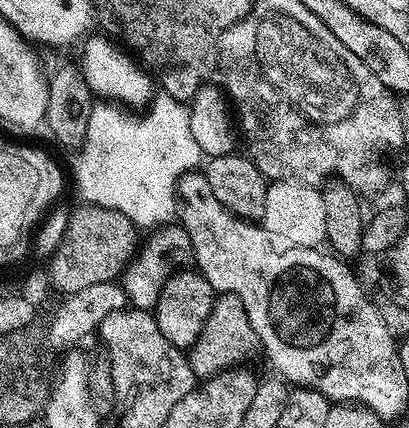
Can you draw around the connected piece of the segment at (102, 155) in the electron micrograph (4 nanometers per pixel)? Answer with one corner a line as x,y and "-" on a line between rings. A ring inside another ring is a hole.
176,100
168,104
169,114
157,110
150,118
131,118
122,110
109,118
97,118
97,130
87,130
73,178
88,205
123,212
138,228
174,221
179,210
177,182
202,165
203,151
191,132
190,107

